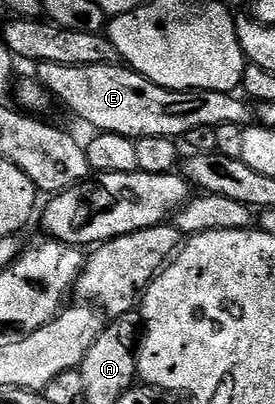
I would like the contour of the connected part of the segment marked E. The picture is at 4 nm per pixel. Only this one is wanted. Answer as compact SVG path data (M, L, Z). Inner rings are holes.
M39 63L36 67L36 78L55 100L58 99L78 119L83 119L93 130L107 135L123 135L135 141L144 137L168 137L177 140L190 129L200 126L218 127L236 125L245 128L256 119L251 104L245 98L224 91L169 91L144 76L131 71L125 65L56 65Z

